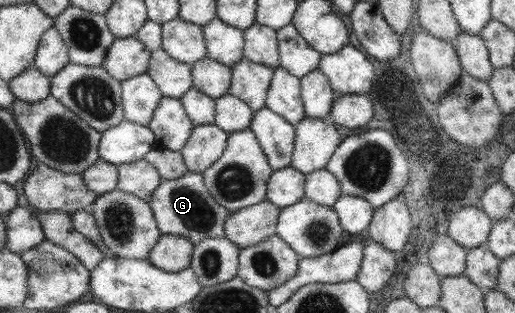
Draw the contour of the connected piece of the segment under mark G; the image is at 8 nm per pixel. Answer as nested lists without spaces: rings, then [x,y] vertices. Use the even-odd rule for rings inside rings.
[[[189,172],[177,179],[163,179],[149,203],[156,213],[156,221],[163,234],[187,237],[195,245],[205,239],[226,238],[225,227],[231,211],[213,197],[202,173]]]

